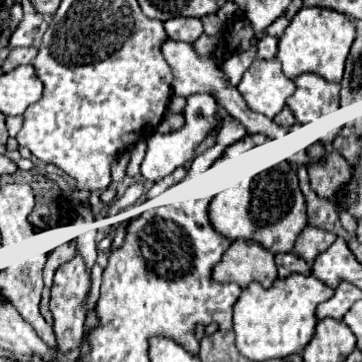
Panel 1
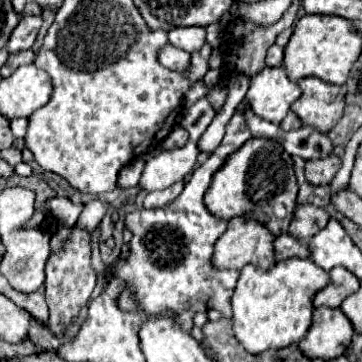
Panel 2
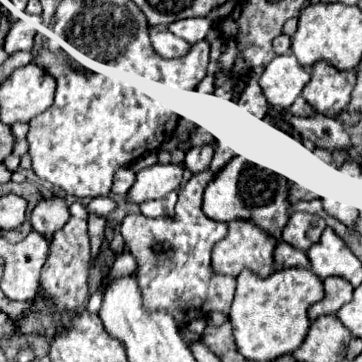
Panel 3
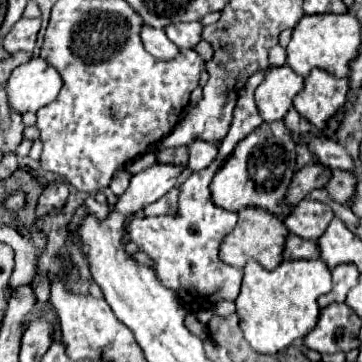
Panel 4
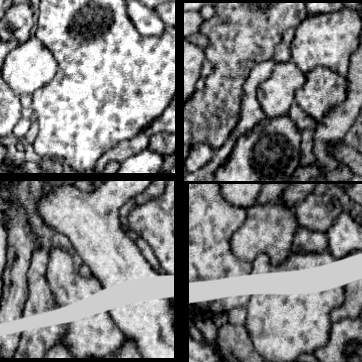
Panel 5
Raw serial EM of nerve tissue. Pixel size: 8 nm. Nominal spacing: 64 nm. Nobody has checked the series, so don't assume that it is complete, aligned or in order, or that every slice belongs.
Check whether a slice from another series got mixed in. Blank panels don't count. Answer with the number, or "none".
none

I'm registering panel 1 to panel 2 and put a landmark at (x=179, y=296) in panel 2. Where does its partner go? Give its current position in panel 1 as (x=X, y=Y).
(x=182, y=302)

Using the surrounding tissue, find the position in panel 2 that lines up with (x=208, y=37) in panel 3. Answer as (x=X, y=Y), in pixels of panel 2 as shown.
(x=204, y=45)

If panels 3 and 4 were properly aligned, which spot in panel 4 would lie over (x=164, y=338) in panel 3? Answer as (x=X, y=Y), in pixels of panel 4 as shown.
(x=172, y=325)

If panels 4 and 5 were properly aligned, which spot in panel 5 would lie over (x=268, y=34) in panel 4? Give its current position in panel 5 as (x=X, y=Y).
(x=270, y=30)

